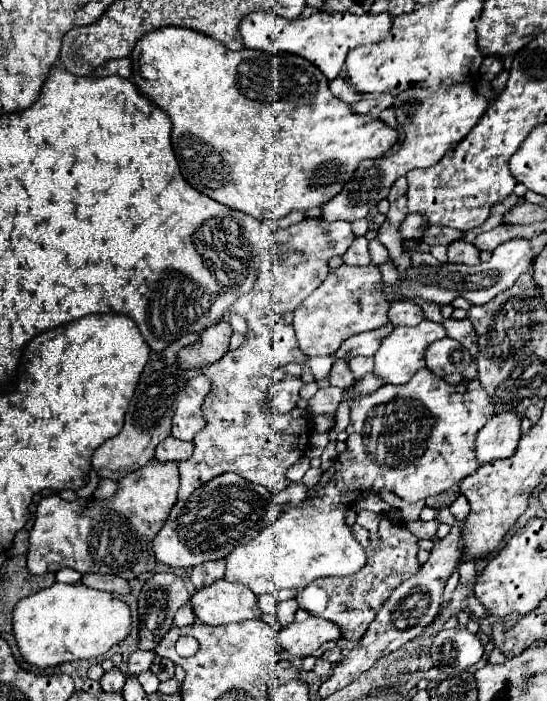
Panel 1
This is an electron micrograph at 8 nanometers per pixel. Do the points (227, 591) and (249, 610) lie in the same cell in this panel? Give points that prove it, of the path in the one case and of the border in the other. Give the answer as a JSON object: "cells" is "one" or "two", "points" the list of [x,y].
{"cells":"one","points":[[236,605]]}

